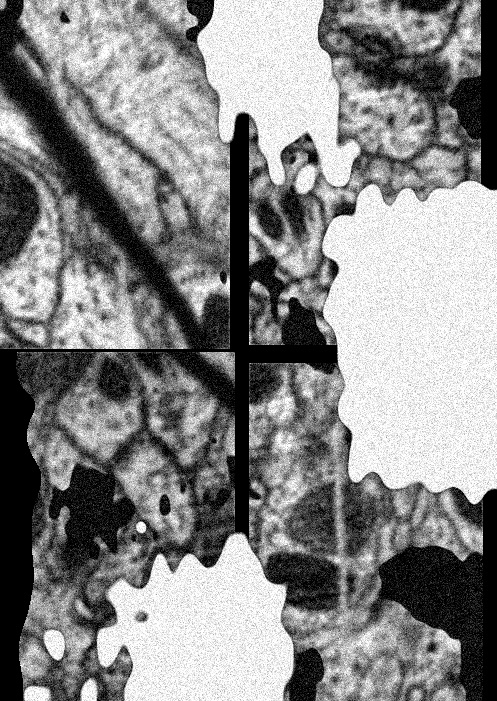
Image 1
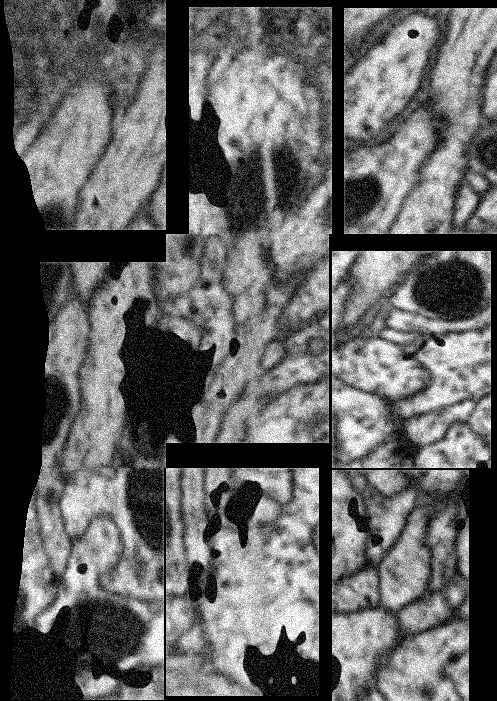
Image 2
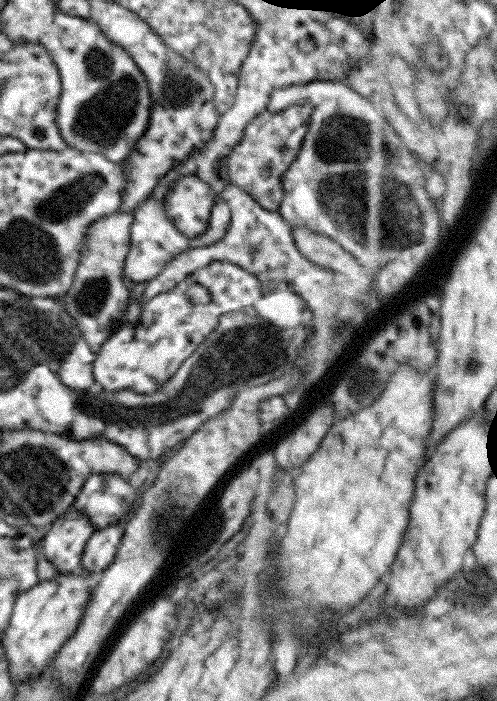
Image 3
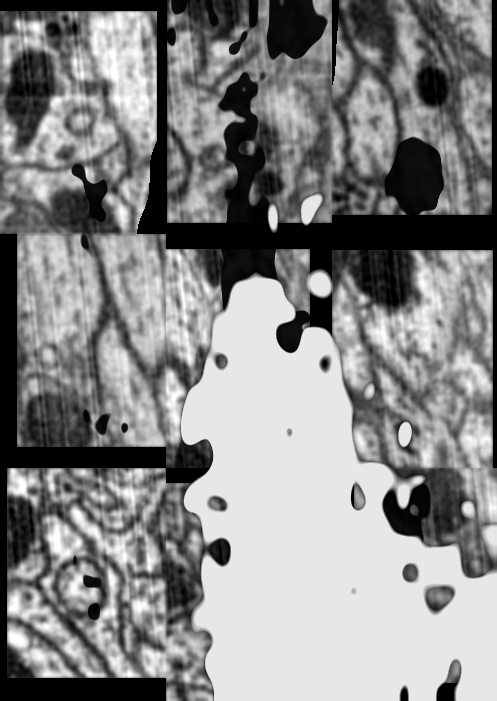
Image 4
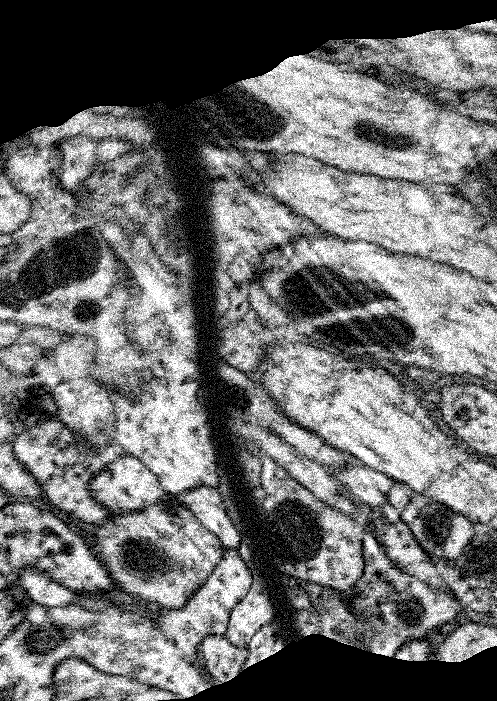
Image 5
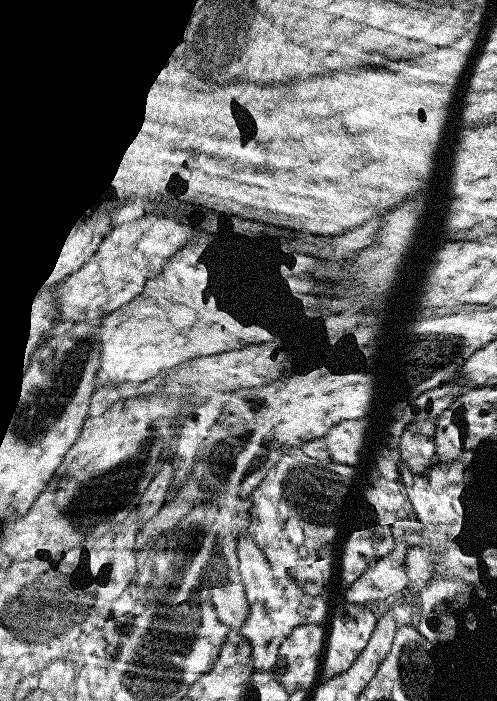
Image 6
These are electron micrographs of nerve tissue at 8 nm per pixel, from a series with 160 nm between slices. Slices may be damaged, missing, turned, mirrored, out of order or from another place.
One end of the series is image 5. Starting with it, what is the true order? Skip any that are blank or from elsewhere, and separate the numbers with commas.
5, 2, 4, 3, 6, 1

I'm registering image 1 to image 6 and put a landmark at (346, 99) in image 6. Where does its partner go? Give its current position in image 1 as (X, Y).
(165, 8)

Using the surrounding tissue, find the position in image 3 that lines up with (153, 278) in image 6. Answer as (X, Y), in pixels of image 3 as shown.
(429, 467)

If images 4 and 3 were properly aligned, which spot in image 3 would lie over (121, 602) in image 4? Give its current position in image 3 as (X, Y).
(233, 199)

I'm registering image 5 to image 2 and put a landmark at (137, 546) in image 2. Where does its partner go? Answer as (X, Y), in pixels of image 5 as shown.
(20, 256)

